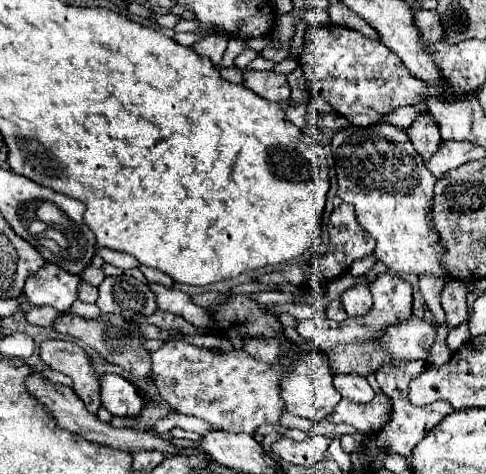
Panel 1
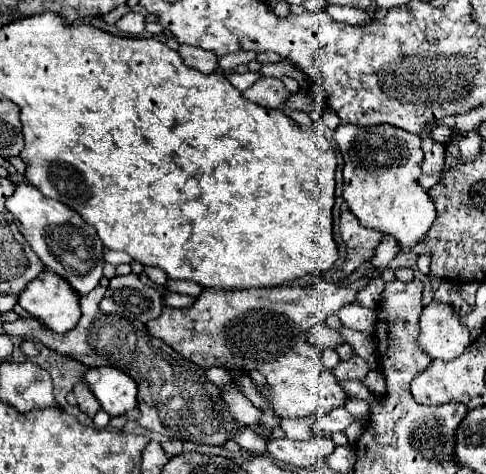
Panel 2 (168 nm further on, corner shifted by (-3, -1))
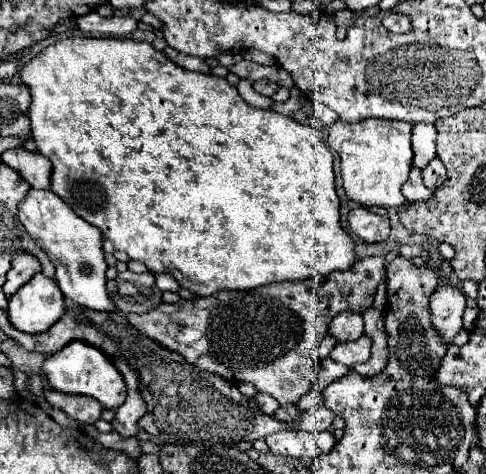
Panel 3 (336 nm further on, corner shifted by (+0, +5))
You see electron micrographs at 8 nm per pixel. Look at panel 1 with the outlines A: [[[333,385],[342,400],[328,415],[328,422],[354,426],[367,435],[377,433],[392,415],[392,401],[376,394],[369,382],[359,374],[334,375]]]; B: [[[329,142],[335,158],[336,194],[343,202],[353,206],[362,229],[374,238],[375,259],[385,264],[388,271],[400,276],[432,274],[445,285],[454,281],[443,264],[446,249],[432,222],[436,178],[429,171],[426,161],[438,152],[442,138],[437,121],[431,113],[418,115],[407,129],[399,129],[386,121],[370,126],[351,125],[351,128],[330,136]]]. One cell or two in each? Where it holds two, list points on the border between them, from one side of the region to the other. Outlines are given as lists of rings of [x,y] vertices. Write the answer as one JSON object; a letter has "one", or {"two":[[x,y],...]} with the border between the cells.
{"A":{"two":[[376,394],[365,403],[355,403],[346,398],[342,399]]},"B":{"two":[[404,129],[403,131],[411,142],[412,147],[425,161]]}}

